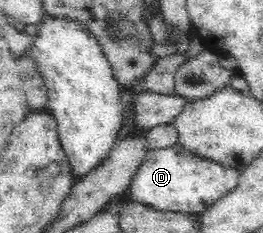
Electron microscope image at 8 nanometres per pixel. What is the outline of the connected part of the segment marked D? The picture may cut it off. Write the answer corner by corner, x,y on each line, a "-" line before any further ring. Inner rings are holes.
178,146
147,151
139,164
126,195
135,203
141,203
163,212
204,213
216,200
225,196
238,183
241,169
229,168
219,161
195,155

